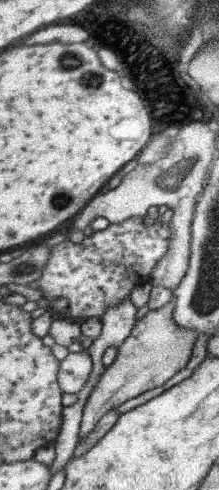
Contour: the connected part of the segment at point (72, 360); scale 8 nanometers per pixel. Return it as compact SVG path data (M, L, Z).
M70 352L59 362L57 381L63 393L79 394L92 372L92 359L88 353Z

